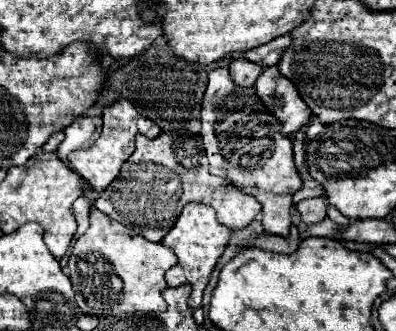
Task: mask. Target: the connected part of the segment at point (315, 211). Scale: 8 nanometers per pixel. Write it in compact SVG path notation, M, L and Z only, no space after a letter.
M314 197L314 199L306 199L298 203L298 213L302 221L308 225L320 223L322 219L326 219L326 209L328 209L328 203L324 197Z

